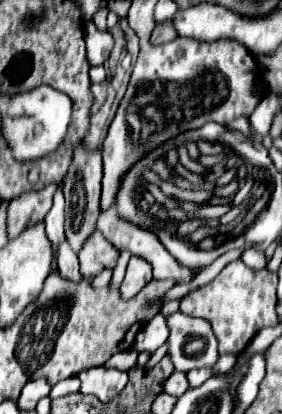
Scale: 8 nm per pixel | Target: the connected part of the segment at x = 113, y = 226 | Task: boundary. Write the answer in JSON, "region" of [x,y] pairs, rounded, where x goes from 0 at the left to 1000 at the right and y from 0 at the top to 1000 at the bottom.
{"region":[[[401,502],[372,507],[351,522],[344,551],[422,604],[457,604],[472,618],[514,623],[543,643],[543,671],[557,676],[599,671],[635,686],[670,686],[684,676],[684,652],[628,638],[621,623],[599,618],[599,609],[585,604],[585,594],[557,580],[543,560],[450,541],[443,531],[415,522]]]}

